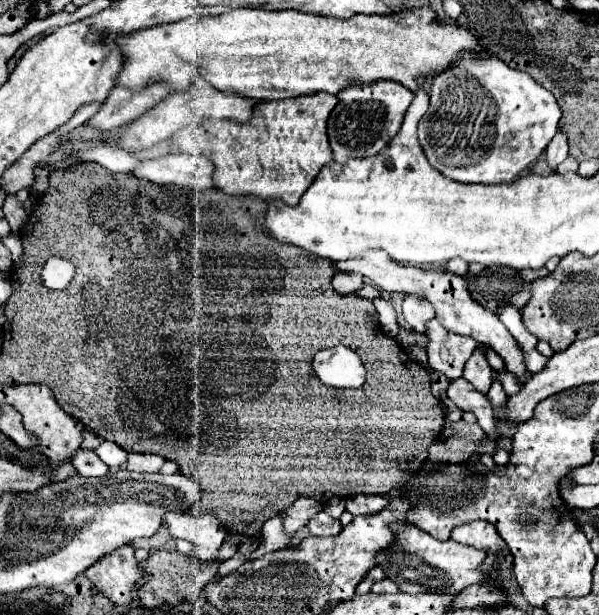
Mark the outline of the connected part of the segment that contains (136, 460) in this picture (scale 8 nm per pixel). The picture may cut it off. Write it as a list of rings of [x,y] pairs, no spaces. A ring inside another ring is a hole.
[[[129,454],[127,460],[127,470],[131,472],[159,472],[161,466],[165,464],[163,456],[155,456],[155,454]]]

